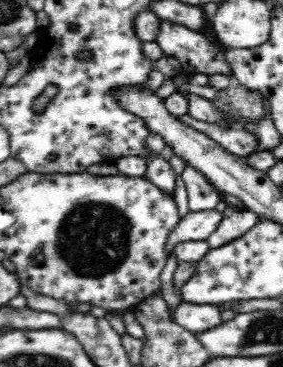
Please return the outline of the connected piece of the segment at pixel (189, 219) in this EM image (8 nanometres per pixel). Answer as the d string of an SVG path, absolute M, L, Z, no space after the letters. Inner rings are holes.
M204 210L201 212L189 212L178 222L174 231L168 238L167 258L180 242L208 241L208 238L218 229L223 220L223 214L218 210Z

